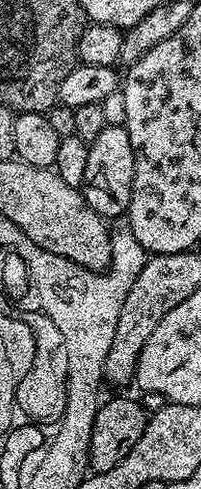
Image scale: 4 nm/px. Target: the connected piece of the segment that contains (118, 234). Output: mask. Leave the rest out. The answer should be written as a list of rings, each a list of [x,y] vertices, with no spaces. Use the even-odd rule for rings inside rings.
[[[126,225],[120,227],[120,231],[117,229],[111,231],[113,266],[108,271],[85,269],[65,257],[57,257],[57,253],[49,253],[45,249],[41,249],[33,241],[29,241],[29,249],[27,249],[33,255],[29,261],[23,263],[30,286],[32,283],[33,286],[39,287],[38,310],[42,312],[45,308],[51,307],[48,315],[59,315],[57,328],[61,329],[61,333],[64,334],[67,350],[75,347],[75,353],[68,353],[68,365],[77,365],[73,369],[81,371],[79,395],[85,397],[85,393],[89,393],[89,403],[101,402],[99,383],[104,382],[103,366],[105,357],[109,357],[109,345],[113,345],[113,333],[117,333],[117,317],[121,317],[121,305],[125,305],[125,297],[129,294],[129,289],[133,289],[133,281],[137,281],[137,273],[141,273],[141,269],[147,264],[149,258],[149,253],[141,245],[141,241],[137,241],[137,237],[133,237],[131,228]]]

